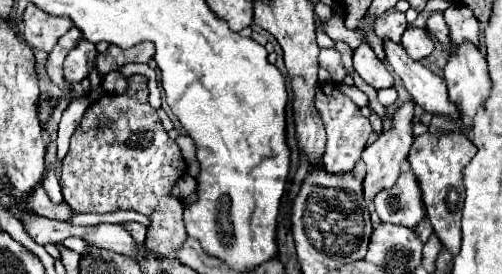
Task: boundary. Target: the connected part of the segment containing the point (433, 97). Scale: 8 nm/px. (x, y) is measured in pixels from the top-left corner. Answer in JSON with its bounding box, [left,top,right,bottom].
[383,40,459,120]

